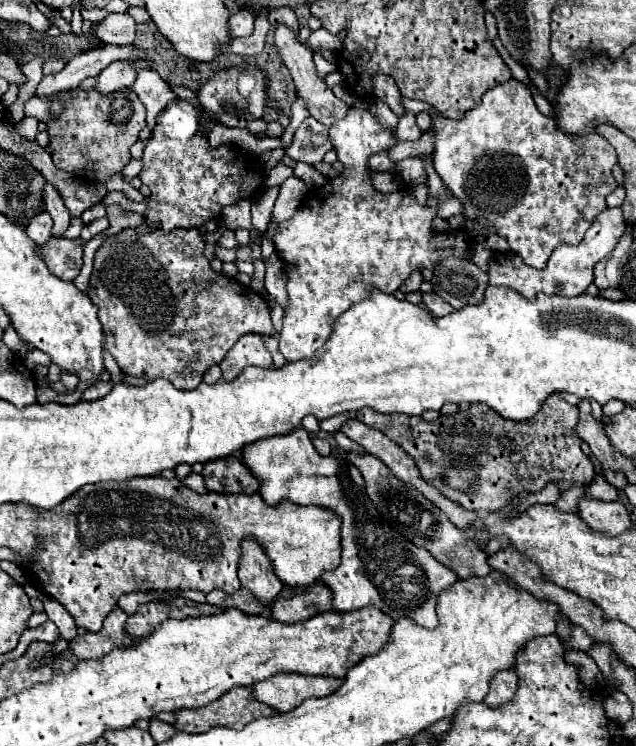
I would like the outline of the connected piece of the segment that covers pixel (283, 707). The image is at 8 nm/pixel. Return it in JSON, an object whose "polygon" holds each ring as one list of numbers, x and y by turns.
{"polygon":[[276,674,260,684,254,684,254,698,276,708,278,712,290,712,306,698,324,698,338,690,342,680,304,674]]}

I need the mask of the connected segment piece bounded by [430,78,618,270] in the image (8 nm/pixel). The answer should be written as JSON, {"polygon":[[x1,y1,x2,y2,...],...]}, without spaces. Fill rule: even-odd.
{"polygon":[[514,78,508,84,488,90,482,102,474,110,468,110,462,120,440,118,430,130,436,132,436,172,444,186,462,202,464,216,502,236,512,252,520,254,528,266,538,270,546,266,556,246,580,244,596,214,606,208,606,196,618,186,612,176,612,166,618,162,618,156,608,140,596,132,566,136,556,128,552,118,538,112,526,84]]}

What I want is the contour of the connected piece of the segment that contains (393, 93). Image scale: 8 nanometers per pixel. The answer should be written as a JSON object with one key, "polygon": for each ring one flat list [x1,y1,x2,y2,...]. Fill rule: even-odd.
{"polygon":[[376,76,374,80,374,94,376,98,380,98,384,104,388,104,388,108,392,108,392,112,400,118,406,114,404,106,402,106,402,96,394,84,394,80,390,76]]}

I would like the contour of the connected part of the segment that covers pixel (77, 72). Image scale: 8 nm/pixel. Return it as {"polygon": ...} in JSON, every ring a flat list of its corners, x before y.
{"polygon":[[100,46,88,52,74,56,64,70,44,76,37,86,35,95,52,95,68,88,78,86,88,76,98,76,110,62,128,60,128,58,146,58,146,52,136,46]]}

